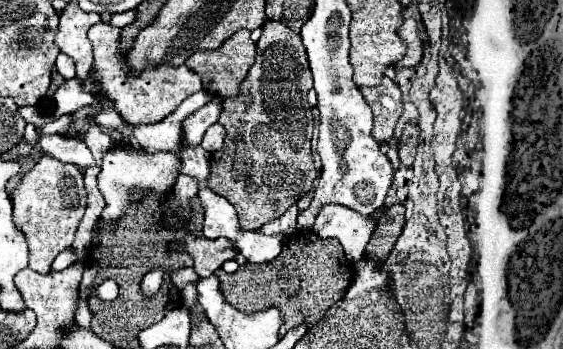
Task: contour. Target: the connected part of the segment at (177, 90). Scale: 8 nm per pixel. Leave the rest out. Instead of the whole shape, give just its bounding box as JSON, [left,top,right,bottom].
[88,23,202,125]

